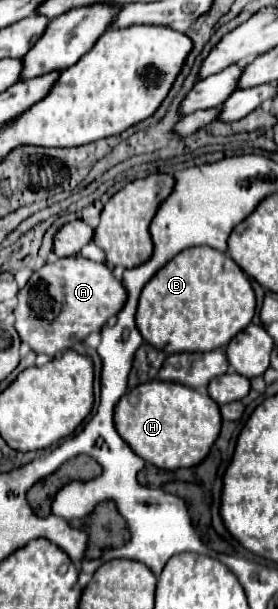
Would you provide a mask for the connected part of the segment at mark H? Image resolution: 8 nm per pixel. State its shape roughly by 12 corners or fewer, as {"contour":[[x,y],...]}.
{"contour":[[171,381],[115,407],[117,433],[161,469],[199,465],[219,405]]}

